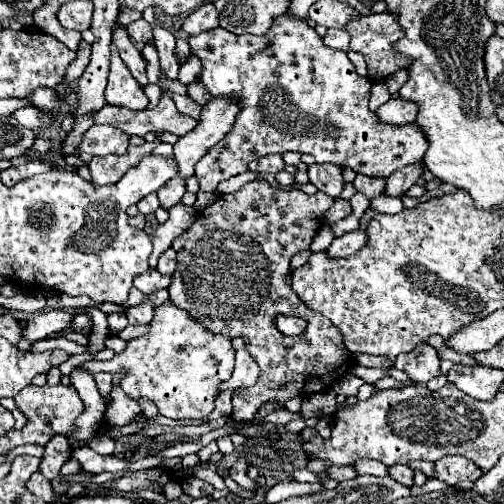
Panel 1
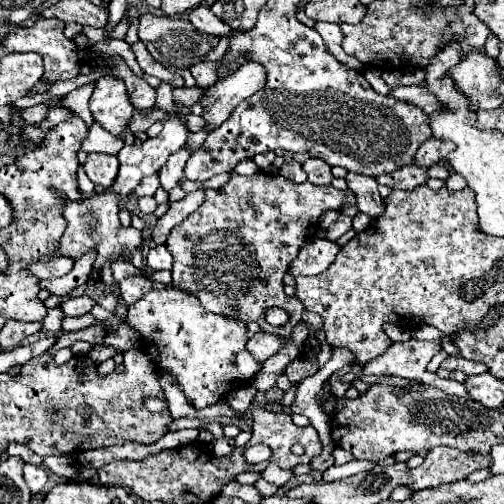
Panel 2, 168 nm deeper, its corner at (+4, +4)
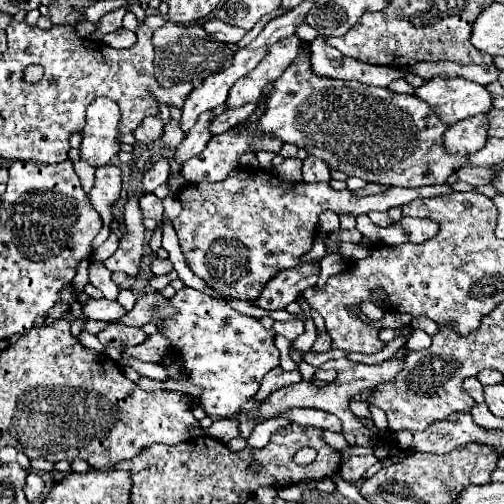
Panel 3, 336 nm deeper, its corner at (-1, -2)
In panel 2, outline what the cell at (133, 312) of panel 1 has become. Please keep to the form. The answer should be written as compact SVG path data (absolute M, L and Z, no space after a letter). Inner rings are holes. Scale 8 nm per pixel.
M127 276L127 280L119 282L121 288L121 298L125 300L125 304L135 304L143 294L147 294L151 290L151 280L145 276Z

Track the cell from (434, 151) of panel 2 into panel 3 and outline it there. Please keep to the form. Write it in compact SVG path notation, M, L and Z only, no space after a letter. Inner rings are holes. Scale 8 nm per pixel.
M480 114L476 118L468 118L464 122L458 122L450 126L444 134L444 150L448 154L472 154L484 148L486 144L486 114Z

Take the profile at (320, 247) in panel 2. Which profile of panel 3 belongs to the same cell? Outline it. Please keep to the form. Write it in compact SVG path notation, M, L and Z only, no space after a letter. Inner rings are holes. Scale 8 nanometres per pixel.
M302 262L294 268L282 270L276 278L268 282L268 286L264 286L264 294L260 296L260 302L254 304L266 310L286 308L306 288L316 286L318 278L320 278L320 266L316 262Z

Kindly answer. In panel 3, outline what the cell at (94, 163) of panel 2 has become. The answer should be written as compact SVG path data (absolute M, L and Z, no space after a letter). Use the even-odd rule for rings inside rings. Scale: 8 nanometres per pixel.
M106 164L96 168L96 184L90 190L90 202L106 224L114 220L114 216L106 212L108 212L108 204L120 198L120 188L122 188L122 172L118 166Z

